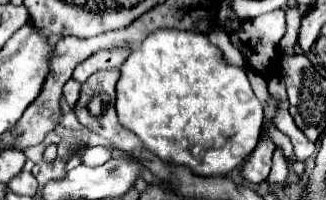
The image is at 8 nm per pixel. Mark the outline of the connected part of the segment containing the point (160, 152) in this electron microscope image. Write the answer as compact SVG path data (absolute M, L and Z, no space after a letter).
M156 29L122 63L116 85L116 111L120 123L142 139L144 149L168 165L186 165L200 177L230 175L258 145L264 117L246 73L226 65L206 35L178 29Z

